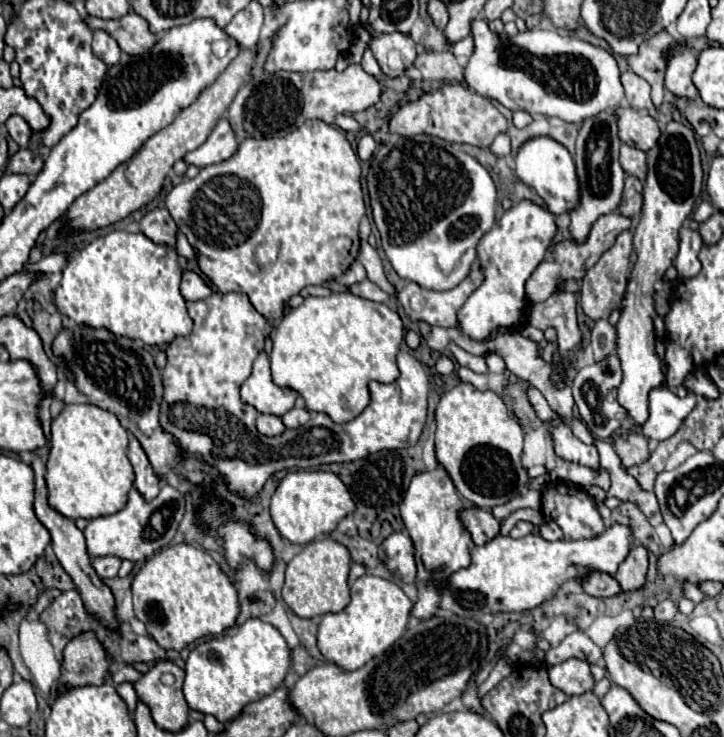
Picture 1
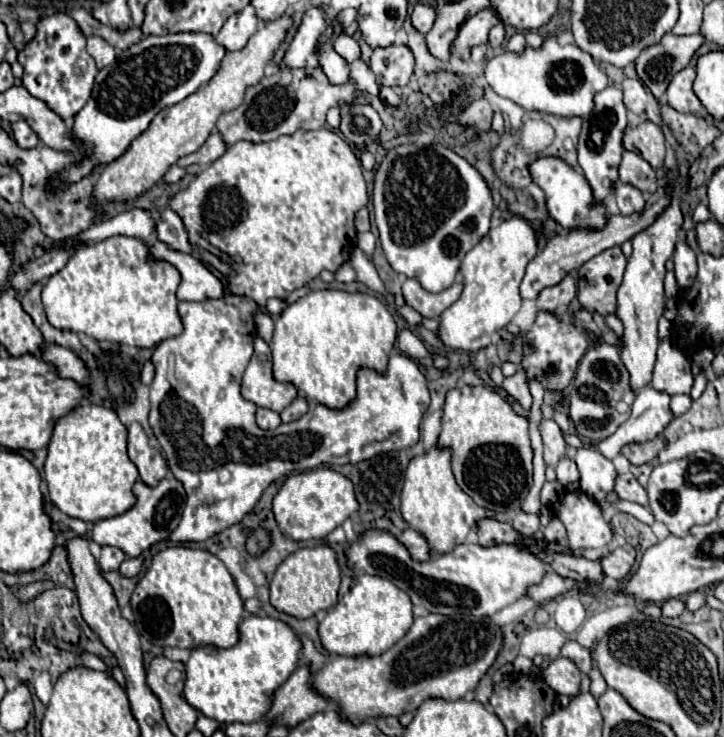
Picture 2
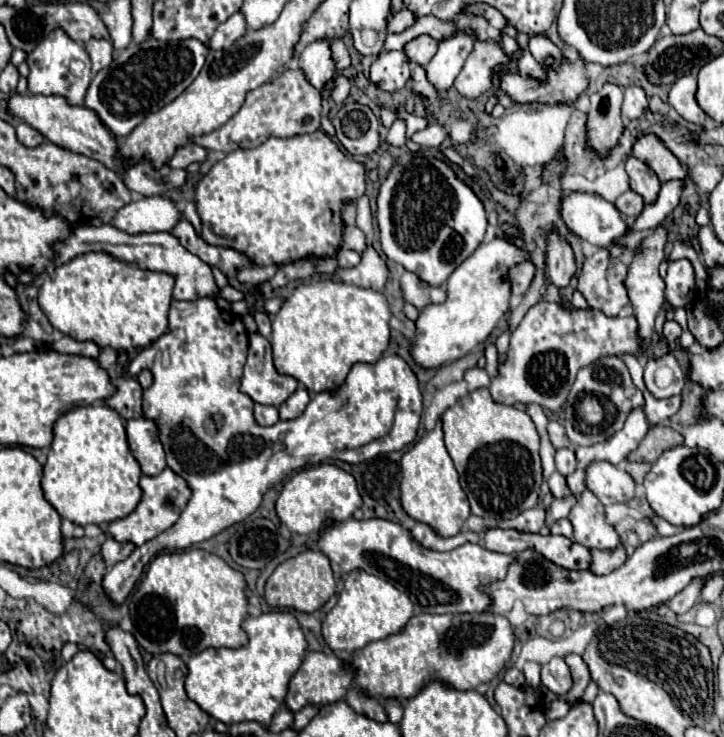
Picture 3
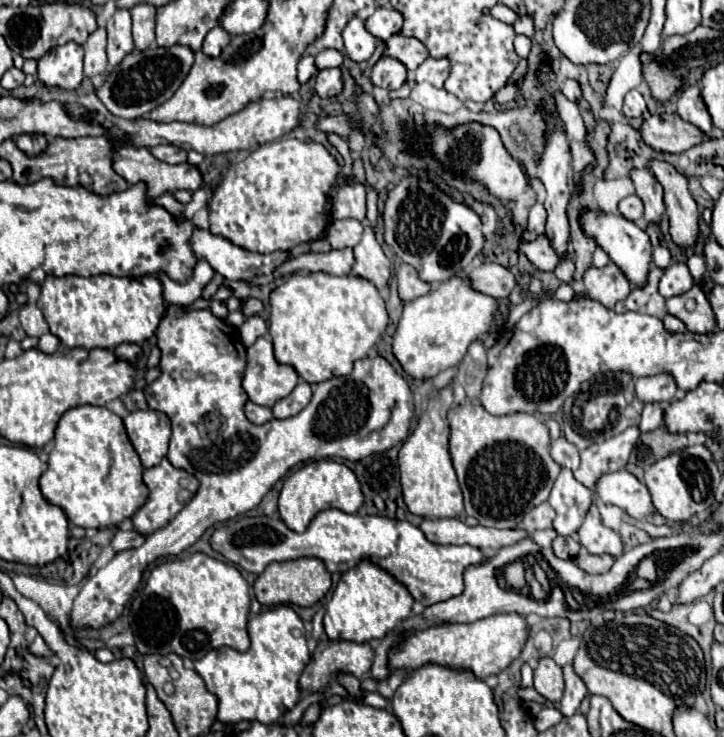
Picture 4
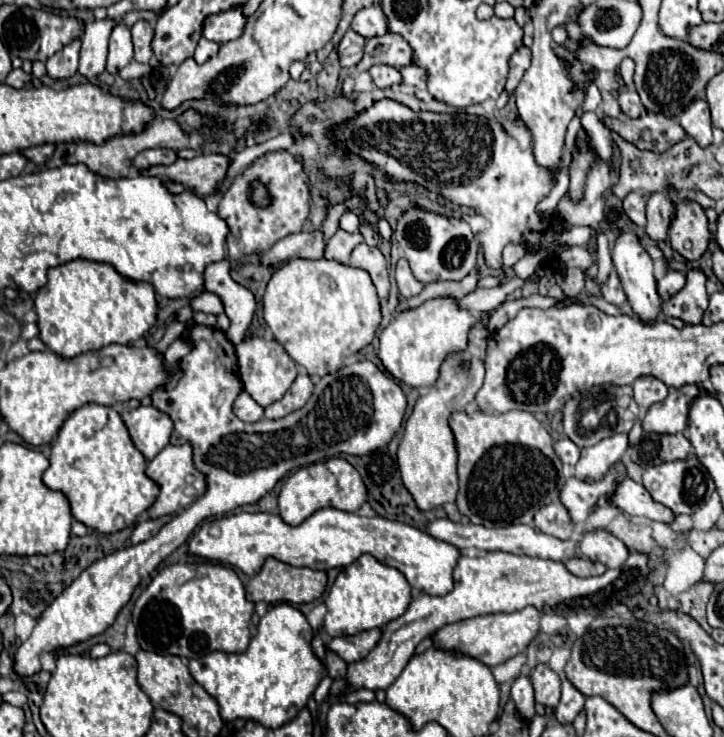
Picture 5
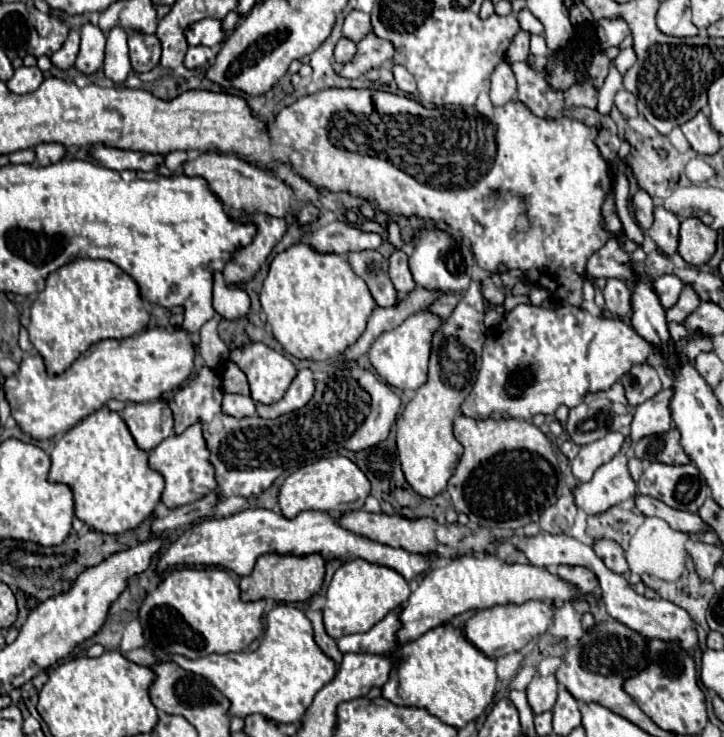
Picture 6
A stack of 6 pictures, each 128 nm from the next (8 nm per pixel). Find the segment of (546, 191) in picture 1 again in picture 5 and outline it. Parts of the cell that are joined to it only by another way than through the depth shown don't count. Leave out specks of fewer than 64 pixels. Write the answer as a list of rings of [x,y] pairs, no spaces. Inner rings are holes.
[[[620,232],[614,240],[612,246],[612,262],[616,266],[616,272],[622,280],[624,292],[628,296],[628,302],[632,306],[632,310],[642,318],[642,320],[656,320],[660,308],[662,308],[662,300],[656,292],[656,278],[654,278],[654,270],[652,270],[652,258],[648,256],[648,252],[644,250],[644,246],[640,244],[640,238],[634,232]]]

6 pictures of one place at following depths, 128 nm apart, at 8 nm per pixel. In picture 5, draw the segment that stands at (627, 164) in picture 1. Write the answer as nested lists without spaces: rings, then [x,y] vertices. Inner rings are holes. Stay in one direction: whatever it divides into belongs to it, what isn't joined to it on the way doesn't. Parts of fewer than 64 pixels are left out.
[[[652,192],[646,202],[646,234],[652,240],[664,240],[668,236],[668,228],[672,222],[674,214],[674,204],[670,202],[666,192]]]

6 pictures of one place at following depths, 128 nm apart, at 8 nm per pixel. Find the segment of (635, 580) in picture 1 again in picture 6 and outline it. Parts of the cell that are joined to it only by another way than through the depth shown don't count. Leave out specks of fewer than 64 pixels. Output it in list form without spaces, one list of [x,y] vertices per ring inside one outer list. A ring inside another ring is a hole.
[[[558,566],[558,576],[564,576],[564,580],[576,584],[576,588],[580,588],[584,594],[590,594],[598,588],[596,574],[582,566]]]

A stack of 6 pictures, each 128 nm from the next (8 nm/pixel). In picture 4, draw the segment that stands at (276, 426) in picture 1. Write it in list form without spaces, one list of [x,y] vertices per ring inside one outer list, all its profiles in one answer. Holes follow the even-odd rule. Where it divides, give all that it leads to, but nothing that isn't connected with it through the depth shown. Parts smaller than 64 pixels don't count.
[[[246,402],[246,418],[254,424],[264,424],[264,422],[270,422],[274,416],[272,416],[272,410],[266,408],[266,406],[258,406],[254,402]]]

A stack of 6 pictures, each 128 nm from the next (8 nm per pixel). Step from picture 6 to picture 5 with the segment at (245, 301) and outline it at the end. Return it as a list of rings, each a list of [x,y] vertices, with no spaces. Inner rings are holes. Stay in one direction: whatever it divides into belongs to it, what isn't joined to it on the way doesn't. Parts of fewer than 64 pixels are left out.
[[[222,260],[216,264],[208,264],[204,272],[204,290],[214,292],[222,298],[224,310],[230,316],[230,328],[226,330],[228,340],[232,344],[240,344],[244,338],[246,328],[252,322],[256,302],[250,290],[242,288],[230,278],[230,262]]]

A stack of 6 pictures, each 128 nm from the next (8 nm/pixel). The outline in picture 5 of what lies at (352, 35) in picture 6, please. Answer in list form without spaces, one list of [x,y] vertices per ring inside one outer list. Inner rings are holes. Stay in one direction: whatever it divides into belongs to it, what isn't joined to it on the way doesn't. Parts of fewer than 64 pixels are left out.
[[[370,6],[362,8],[354,20],[352,28],[362,34],[364,38],[374,38],[374,36],[384,36],[388,32],[388,18],[382,10],[382,6]]]

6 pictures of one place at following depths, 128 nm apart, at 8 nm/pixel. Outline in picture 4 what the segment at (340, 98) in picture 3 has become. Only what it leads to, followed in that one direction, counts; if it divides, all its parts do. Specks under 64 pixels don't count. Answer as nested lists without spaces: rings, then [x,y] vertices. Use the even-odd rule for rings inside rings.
[[[326,68],[315,76],[315,90],[322,98],[332,98],[342,92],[344,80],[340,68]]]

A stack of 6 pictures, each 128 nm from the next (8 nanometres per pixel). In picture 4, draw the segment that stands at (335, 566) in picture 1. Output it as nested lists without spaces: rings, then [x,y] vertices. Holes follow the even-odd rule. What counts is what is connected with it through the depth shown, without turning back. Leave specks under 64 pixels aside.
[[[298,558],[288,562],[272,562],[254,582],[256,598],[264,606],[292,604],[292,606],[314,606],[320,602],[332,586],[330,572],[320,558]]]

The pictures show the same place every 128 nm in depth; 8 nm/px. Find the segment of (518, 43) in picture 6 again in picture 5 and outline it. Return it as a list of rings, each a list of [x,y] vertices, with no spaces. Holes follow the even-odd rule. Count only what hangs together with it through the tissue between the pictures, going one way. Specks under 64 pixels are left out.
[[[520,46],[516,50],[516,54],[512,56],[512,60],[510,60],[510,74],[508,74],[508,80],[506,80],[506,86],[504,86],[504,90],[510,96],[514,94],[516,86],[520,84],[520,80],[522,80],[528,66],[530,66],[530,50],[526,46]]]

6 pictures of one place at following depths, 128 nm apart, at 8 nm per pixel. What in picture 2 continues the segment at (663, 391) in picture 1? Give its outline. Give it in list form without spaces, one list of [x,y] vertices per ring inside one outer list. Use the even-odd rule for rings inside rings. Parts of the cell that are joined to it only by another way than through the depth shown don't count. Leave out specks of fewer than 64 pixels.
[[[703,370],[694,379],[694,384],[690,391],[690,398],[692,398],[692,400],[696,400],[696,398],[699,398],[703,393],[703,391],[705,390],[706,384],[707,384],[707,378],[705,371]],[[644,386],[632,404],[630,418],[596,448],[606,456],[614,458],[620,448],[630,442],[648,442],[664,432],[664,428],[674,420],[670,410],[670,394],[660,392],[652,386]]]

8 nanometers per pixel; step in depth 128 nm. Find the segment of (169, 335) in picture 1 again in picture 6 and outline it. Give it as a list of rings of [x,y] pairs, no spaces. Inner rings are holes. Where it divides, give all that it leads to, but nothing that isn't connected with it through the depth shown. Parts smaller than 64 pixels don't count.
[[[76,258],[58,270],[54,270],[46,278],[46,288],[38,294],[38,298],[32,304],[30,310],[30,342],[40,352],[40,356],[46,362],[46,368],[50,374],[64,372],[82,352],[86,352],[92,344],[108,340],[108,338],[130,338],[146,328],[150,320],[150,314],[144,306],[144,300],[140,296],[138,284],[122,272],[116,264],[108,260],[92,260],[92,258]]]

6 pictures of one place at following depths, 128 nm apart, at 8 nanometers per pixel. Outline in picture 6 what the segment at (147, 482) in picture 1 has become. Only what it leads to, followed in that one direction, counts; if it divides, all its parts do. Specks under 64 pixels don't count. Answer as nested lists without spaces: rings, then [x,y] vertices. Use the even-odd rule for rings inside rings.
[[[154,400],[144,404],[126,404],[120,416],[130,428],[130,434],[134,436],[138,448],[146,452],[156,448],[156,444],[160,444],[174,432],[172,412],[164,400]]]

